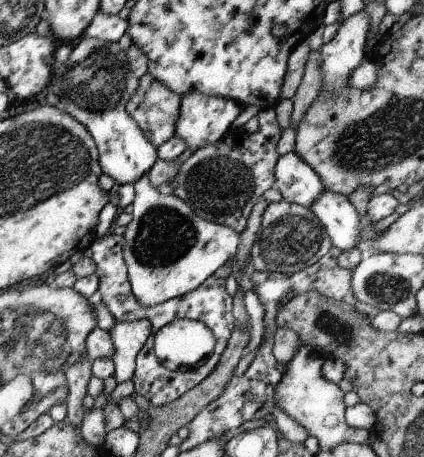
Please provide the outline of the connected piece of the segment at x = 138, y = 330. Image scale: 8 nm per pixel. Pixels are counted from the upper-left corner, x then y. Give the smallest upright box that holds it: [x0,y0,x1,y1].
[108,319,151,384]

